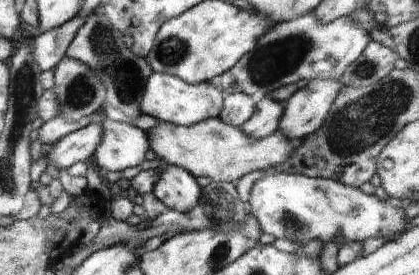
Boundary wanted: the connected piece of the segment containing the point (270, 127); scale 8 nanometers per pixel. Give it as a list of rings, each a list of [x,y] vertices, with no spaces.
[[[270,97],[262,98],[256,104],[254,115],[241,125],[241,131],[255,140],[272,135],[278,129],[283,109],[284,105],[275,102]]]

